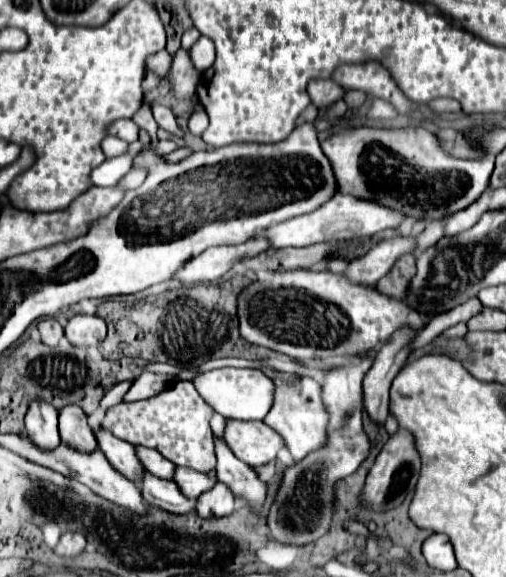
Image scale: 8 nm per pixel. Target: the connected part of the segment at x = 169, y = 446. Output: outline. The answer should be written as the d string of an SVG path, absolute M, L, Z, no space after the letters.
M178 381L176 385L164 389L160 395L134 401L134 403L120 403L112 407L102 425L110 429L118 439L124 439L132 445L144 445L162 453L168 461L180 467L190 467L198 473L210 473L216 467L214 455L214 441L210 429L210 417L214 409L202 401L198 391L190 381Z

